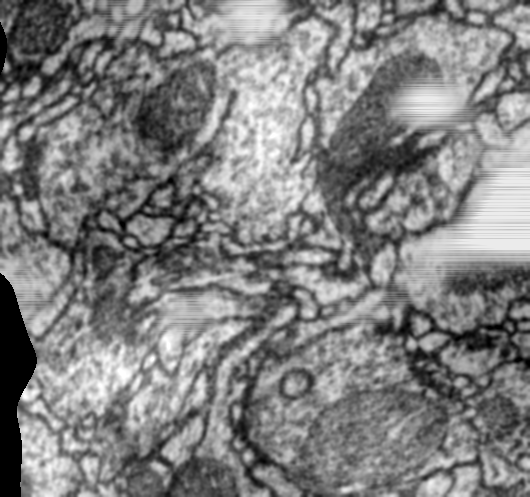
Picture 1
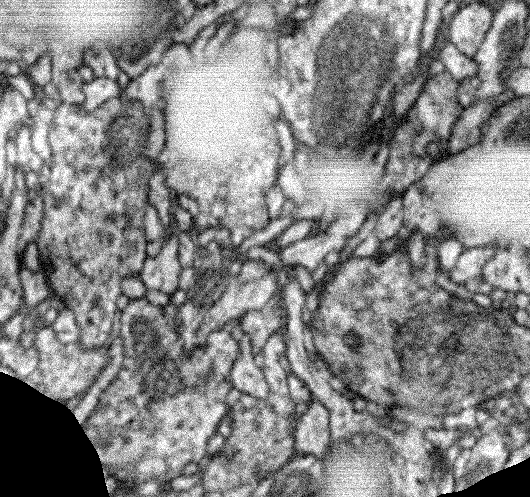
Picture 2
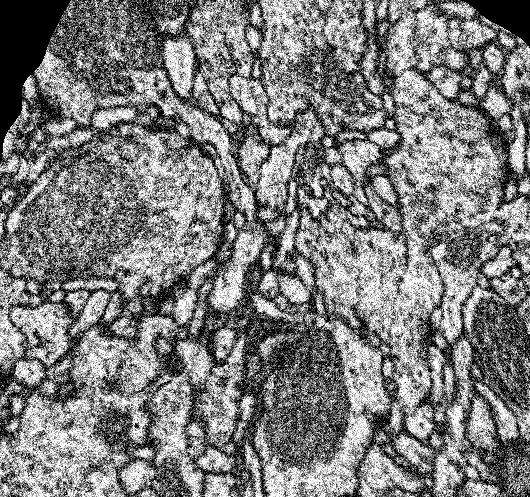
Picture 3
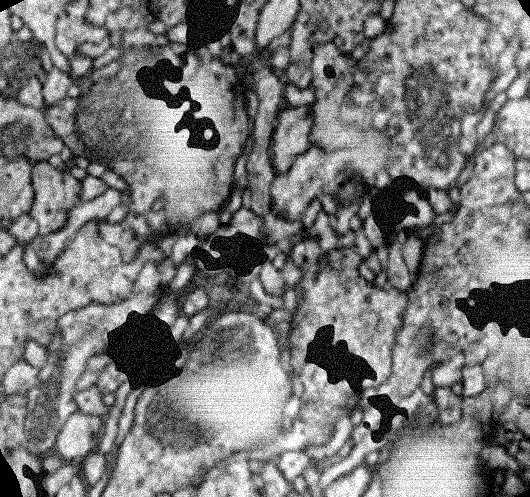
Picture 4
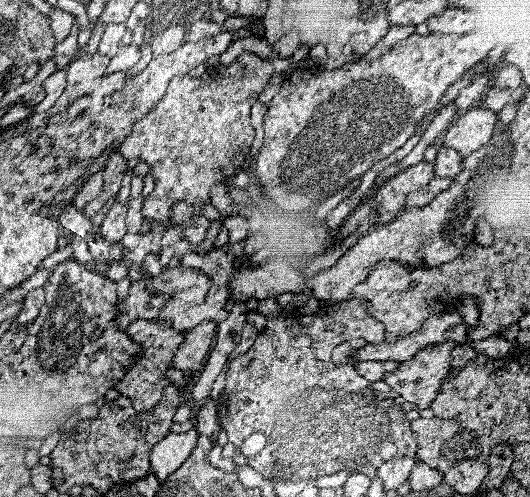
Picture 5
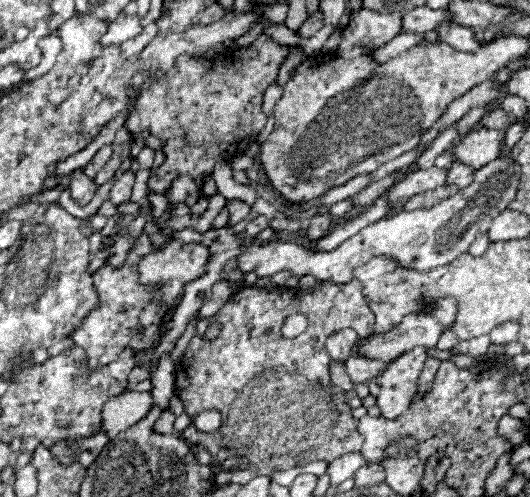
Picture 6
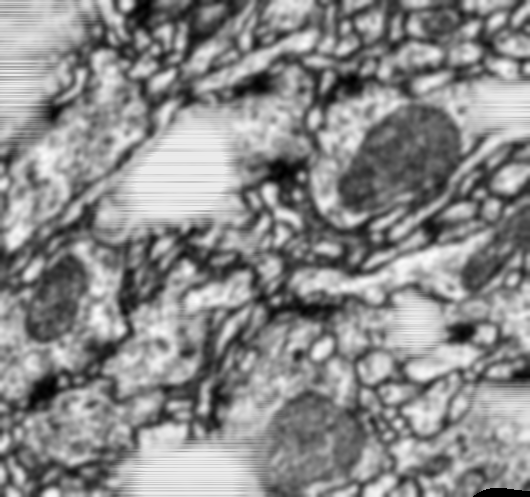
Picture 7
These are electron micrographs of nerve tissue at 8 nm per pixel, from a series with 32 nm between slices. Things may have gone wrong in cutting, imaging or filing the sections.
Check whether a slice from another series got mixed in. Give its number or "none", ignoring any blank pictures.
none

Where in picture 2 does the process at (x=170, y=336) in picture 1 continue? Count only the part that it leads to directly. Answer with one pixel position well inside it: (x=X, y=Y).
(x=247, y=375)

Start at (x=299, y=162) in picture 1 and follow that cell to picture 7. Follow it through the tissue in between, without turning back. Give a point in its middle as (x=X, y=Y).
(x=283, y=233)

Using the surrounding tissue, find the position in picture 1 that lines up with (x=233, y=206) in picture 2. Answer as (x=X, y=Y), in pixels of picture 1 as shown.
(x=254, y=215)

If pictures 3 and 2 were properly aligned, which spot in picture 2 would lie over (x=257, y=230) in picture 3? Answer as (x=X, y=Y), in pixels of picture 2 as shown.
(x=296, y=257)

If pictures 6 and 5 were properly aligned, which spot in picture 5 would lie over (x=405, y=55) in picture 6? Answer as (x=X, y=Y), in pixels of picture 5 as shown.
(x=393, y=53)

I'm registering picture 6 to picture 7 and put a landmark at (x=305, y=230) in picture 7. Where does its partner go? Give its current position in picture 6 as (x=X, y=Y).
(x=260, y=207)

